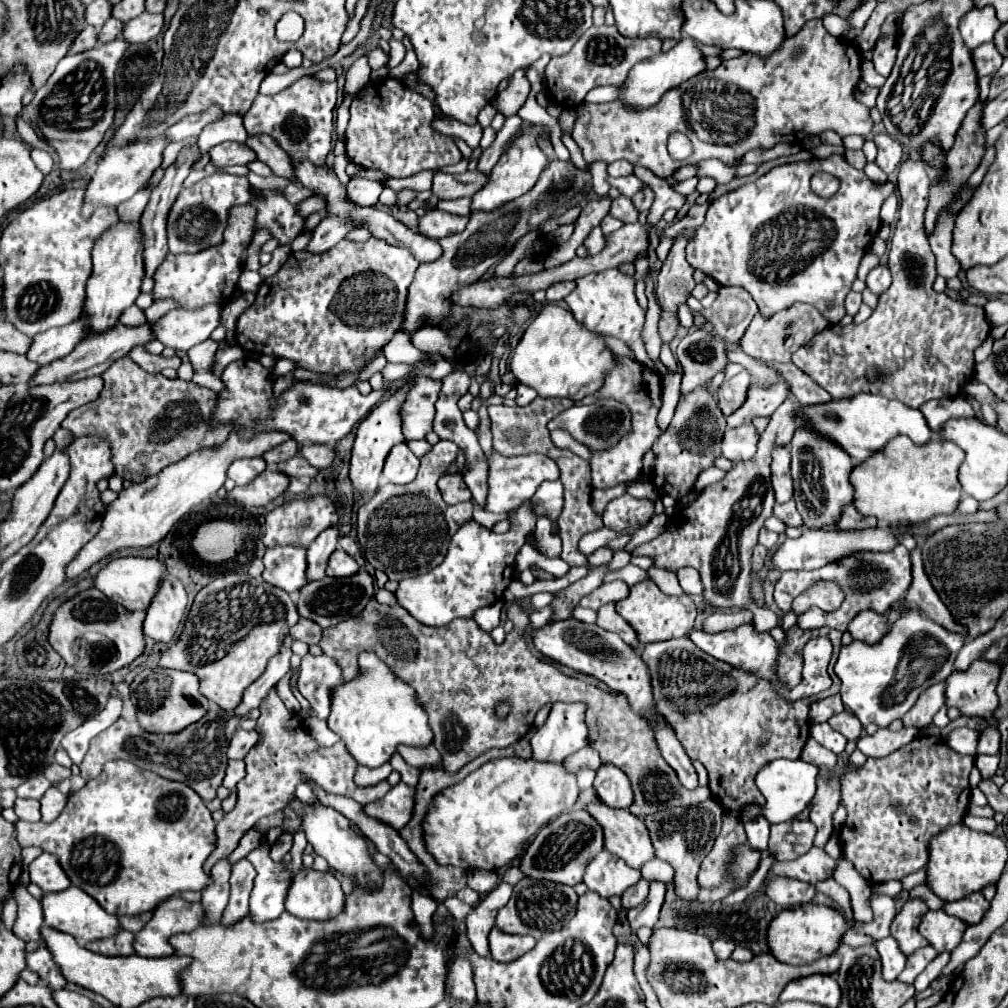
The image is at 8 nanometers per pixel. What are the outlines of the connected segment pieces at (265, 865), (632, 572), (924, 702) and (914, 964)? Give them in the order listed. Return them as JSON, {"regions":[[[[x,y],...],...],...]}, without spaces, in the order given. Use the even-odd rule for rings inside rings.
{"regions":[[[[266,832],[262,845],[254,849],[248,857],[254,863],[258,875],[254,879],[254,889],[250,895],[250,915],[254,921],[270,921],[284,913],[284,901],[294,873],[288,871],[286,863],[276,863],[268,855]]],[[[626,565],[624,569],[618,569],[618,571],[614,571],[614,573],[608,573],[608,575],[606,575],[606,581],[610,581],[610,579],[622,579],[622,581],[626,581],[626,583],[632,587],[632,585],[636,585],[636,583],[640,583],[640,581],[648,581],[650,575],[648,575],[646,571],[642,571],[640,567]]],[[[944,683],[932,685],[926,693],[922,693],[922,697],[918,697],[916,705],[910,709],[910,713],[906,713],[906,717],[902,719],[904,727],[916,727],[916,729],[924,729],[932,723],[934,713],[944,705]]],[[[926,945],[924,949],[918,949],[912,953],[912,957],[908,957],[906,967],[898,976],[898,980],[906,984],[913,984],[916,977],[926,968],[926,966],[936,957],[934,947]]]]}

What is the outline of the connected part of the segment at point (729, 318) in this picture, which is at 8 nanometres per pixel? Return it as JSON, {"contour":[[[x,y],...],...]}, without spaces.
{"contour":[[[720,287],[718,299],[708,309],[704,309],[694,297],[689,297],[686,303],[706,317],[714,325],[714,331],[730,343],[740,341],[742,333],[754,319],[754,313],[758,313],[756,301],[742,287]]]}

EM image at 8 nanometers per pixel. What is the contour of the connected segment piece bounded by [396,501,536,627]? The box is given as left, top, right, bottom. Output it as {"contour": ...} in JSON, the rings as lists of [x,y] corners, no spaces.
{"contour":[[[524,501],[520,507],[510,511],[510,529],[506,533],[494,533],[494,531],[482,527],[480,523],[476,523],[474,519],[464,523],[456,531],[456,535],[452,537],[448,553],[438,567],[434,567],[430,573],[400,581],[400,585],[396,589],[398,603],[412,617],[416,617],[420,623],[434,625],[434,627],[436,625],[448,625],[450,621],[460,619],[460,617],[472,617],[476,609],[486,607],[486,605],[502,599],[502,593],[506,591],[506,587],[510,585],[510,581],[514,579],[514,573],[516,573],[516,563],[514,563],[516,555],[522,549],[522,545],[526,543],[526,537],[534,531],[534,527],[536,527],[536,513],[534,513],[534,507],[532,507],[530,501]]]}

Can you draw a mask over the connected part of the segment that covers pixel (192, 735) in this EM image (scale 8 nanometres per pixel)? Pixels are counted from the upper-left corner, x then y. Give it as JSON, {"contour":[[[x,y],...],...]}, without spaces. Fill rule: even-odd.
{"contour":[[[222,711],[218,717],[208,715],[204,721],[198,721],[198,725],[190,725],[190,729],[184,729],[178,735],[154,735],[144,731],[136,721],[130,723],[120,717],[112,727],[94,737],[84,761],[80,763],[80,775],[86,781],[94,779],[98,777],[106,761],[124,759],[136,763],[142,769],[154,771],[166,779],[186,783],[204,799],[204,803],[210,803],[216,797],[216,789],[224,779],[228,761],[226,749],[238,723],[240,717],[234,717],[232,711]]]}

